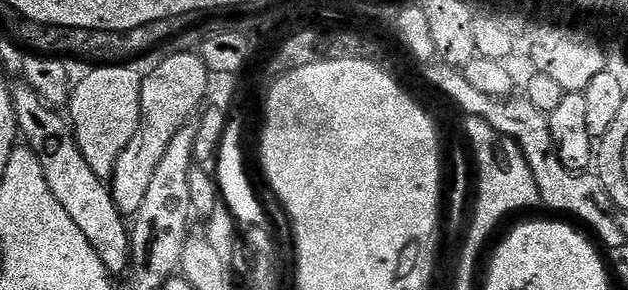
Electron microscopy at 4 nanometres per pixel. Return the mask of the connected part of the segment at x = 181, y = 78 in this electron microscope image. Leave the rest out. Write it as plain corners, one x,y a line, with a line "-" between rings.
197,53
169,55
149,76
146,74
142,78
141,124
137,127
135,137
131,137
131,141
117,158
111,176
113,200
122,216
132,216
140,209
147,188
150,187
151,177
167,152
167,145
175,137
175,133
178,133
185,123
190,122
191,117
198,114
199,108
206,102
210,92
209,79
211,80
211,73

